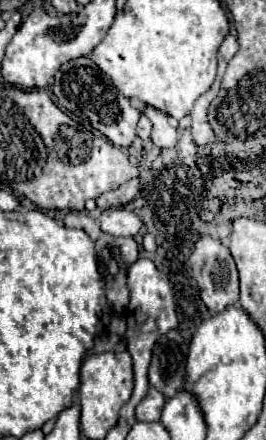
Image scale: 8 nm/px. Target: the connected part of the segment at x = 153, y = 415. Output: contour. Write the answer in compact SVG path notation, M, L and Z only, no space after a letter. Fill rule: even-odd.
M149 387L147 395L141 399L141 403L135 409L137 421L159 421L161 411L163 411L163 403L165 403L165 397L157 389Z

